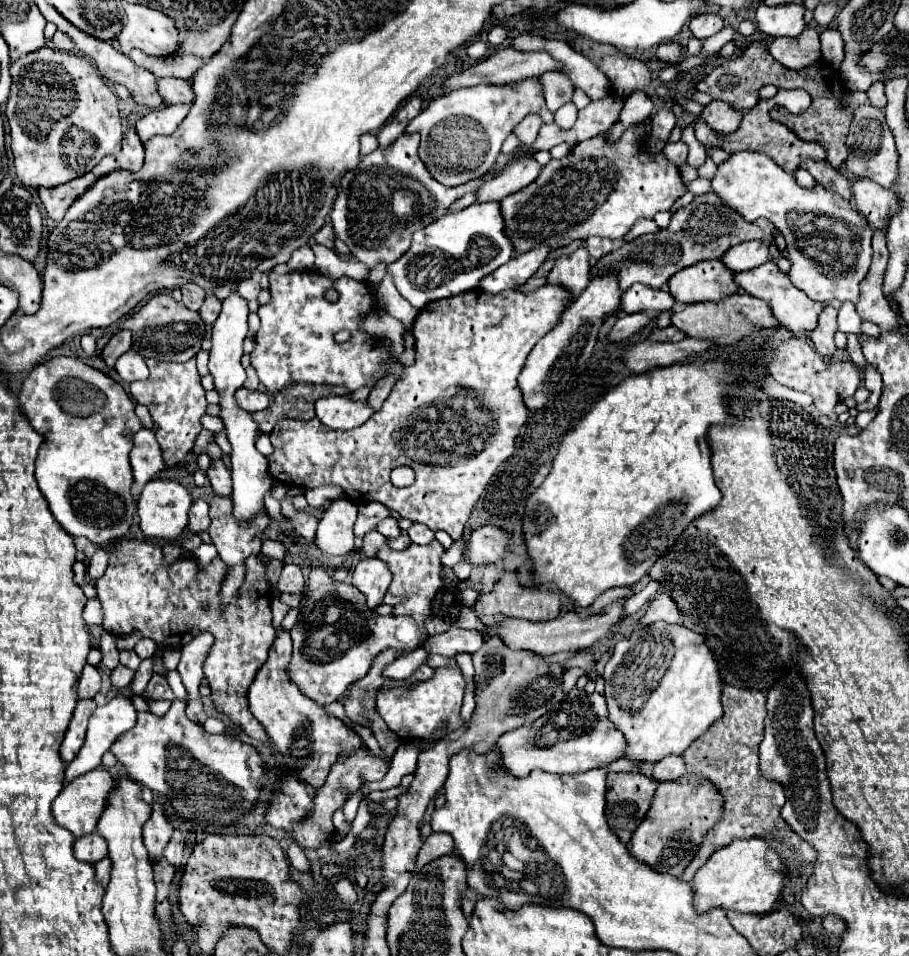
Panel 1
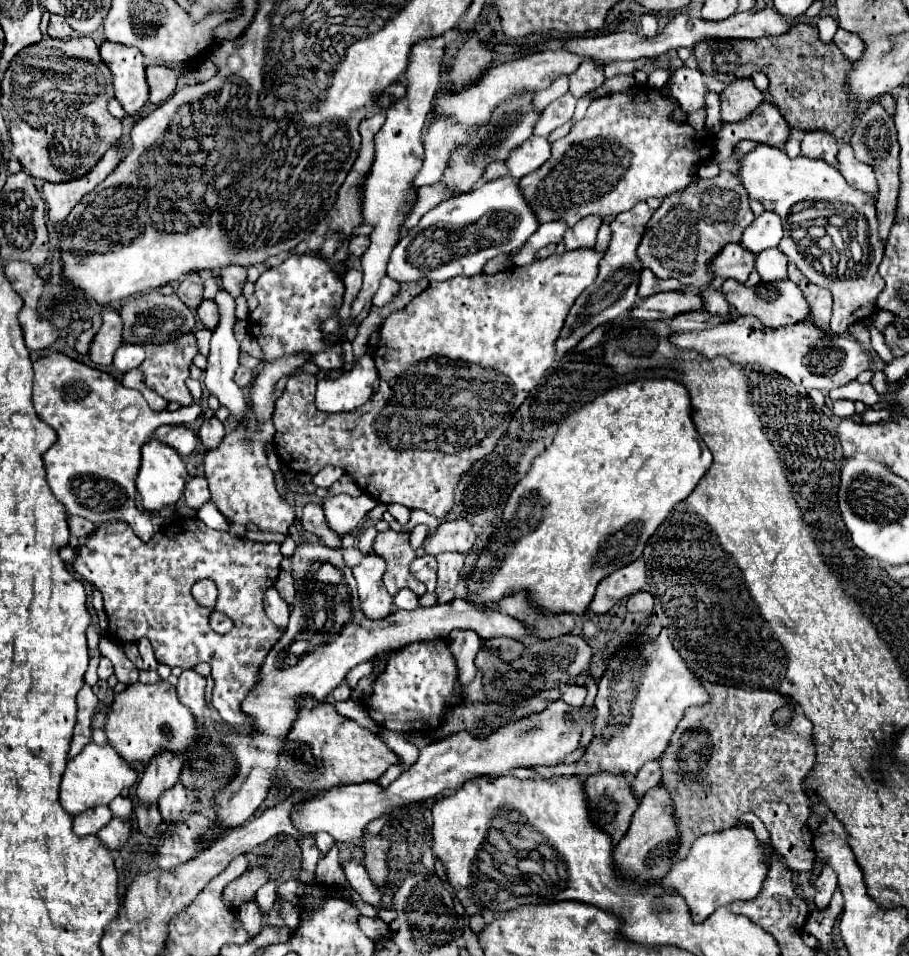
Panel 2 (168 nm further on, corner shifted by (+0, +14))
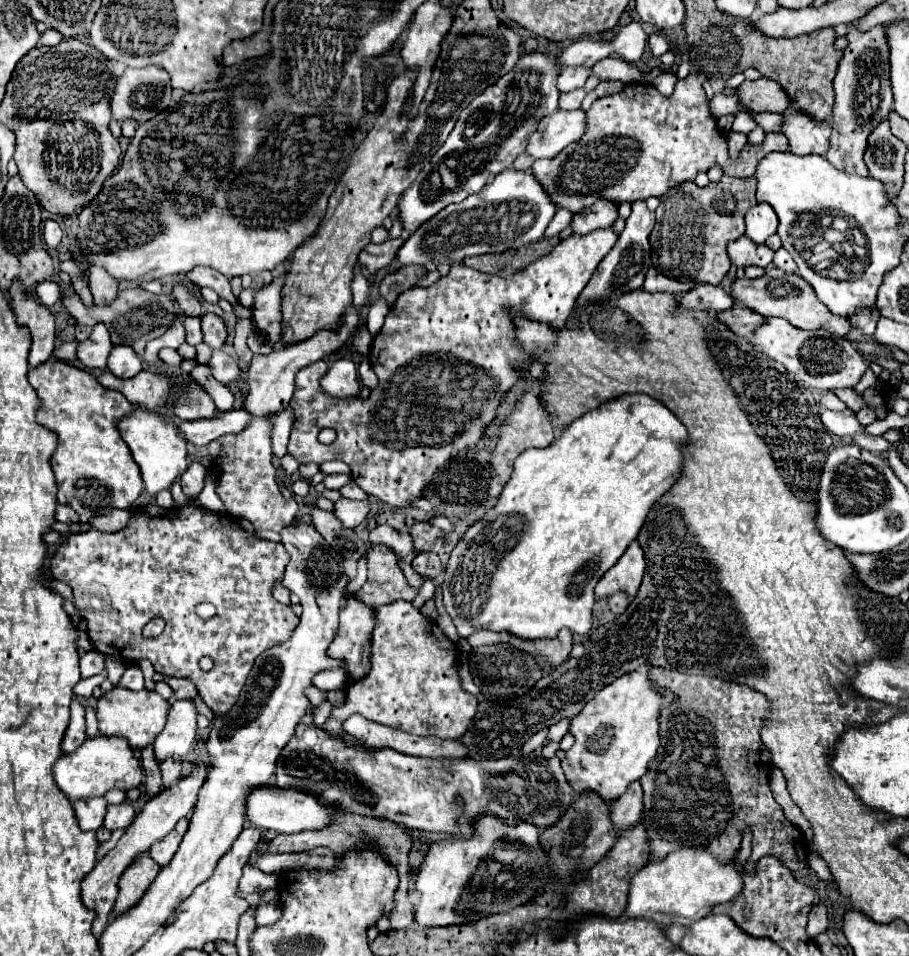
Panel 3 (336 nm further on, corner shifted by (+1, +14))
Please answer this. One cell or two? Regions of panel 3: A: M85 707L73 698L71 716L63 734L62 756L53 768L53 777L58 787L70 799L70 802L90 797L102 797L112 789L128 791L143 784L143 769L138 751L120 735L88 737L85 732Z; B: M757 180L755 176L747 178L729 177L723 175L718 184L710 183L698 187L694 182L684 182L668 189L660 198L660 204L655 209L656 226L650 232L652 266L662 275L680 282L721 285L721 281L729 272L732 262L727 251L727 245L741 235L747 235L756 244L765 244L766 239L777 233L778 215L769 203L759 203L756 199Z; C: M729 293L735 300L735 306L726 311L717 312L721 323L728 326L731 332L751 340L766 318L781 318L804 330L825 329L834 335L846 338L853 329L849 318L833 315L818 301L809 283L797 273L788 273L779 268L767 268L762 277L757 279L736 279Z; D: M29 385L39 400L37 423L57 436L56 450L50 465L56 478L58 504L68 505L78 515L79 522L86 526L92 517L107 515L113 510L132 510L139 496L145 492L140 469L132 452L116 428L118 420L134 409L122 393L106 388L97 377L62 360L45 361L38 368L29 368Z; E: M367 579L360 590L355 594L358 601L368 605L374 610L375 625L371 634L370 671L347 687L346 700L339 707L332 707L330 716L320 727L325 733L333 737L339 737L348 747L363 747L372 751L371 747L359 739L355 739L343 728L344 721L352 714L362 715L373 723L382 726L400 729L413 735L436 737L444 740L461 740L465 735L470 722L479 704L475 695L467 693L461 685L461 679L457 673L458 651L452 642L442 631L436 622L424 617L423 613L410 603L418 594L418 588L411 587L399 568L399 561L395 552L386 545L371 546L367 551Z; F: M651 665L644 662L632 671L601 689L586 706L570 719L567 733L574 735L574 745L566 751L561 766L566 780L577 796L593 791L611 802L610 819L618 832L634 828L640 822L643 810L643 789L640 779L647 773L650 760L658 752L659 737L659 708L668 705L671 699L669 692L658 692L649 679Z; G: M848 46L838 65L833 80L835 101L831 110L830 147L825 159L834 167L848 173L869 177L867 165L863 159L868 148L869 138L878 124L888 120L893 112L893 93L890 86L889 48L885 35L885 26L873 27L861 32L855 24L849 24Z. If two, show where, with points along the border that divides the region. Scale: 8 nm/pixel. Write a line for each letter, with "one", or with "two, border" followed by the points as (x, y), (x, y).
A: two, border (86, 737), (74, 750), (63, 754)
B: two, border (757, 202), (744, 212), (745, 233)
C: two, border (735, 302), (739, 301), (766, 317)
D: one
E: two, border (409, 602), (402, 599), (394, 600), (387, 604), (381, 604), (374, 610)
F: two, border (638, 782), (634, 780), (611, 802)
G: one

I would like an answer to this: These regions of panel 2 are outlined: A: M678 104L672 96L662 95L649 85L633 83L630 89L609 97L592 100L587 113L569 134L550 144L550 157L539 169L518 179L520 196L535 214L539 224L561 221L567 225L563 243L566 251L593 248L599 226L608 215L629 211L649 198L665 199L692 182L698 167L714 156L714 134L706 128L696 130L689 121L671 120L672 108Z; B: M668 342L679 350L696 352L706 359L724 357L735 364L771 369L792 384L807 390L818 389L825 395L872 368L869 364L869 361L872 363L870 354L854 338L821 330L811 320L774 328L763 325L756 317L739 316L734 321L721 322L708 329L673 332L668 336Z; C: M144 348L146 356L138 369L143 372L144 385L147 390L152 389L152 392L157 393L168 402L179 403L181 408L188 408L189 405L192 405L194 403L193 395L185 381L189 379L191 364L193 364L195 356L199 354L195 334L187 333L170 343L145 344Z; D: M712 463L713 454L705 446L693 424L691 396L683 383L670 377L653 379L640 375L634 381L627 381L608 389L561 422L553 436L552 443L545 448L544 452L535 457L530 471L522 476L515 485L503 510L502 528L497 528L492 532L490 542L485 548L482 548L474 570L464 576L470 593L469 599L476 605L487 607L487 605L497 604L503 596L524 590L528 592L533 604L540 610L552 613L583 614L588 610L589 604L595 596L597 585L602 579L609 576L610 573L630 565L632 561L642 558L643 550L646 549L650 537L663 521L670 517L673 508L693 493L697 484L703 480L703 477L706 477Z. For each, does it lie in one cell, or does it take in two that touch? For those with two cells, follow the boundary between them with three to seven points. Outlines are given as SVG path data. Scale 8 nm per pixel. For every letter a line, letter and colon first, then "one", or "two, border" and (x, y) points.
A: two, border (602, 218), (599, 215), (587, 215), (568, 227)
B: one
C: one
D: one

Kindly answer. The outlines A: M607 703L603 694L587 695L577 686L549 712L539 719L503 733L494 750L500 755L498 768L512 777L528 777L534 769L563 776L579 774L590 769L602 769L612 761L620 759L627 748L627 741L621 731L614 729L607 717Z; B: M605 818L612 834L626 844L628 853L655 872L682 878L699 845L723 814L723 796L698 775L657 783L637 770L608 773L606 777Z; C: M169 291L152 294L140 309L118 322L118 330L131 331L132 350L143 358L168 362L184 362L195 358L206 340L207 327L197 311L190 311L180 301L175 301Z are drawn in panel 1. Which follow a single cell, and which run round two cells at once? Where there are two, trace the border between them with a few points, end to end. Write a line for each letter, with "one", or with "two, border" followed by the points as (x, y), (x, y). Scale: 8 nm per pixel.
A: one
B: two, border (657, 783), (642, 821), (634, 829), (626, 844)
C: one

